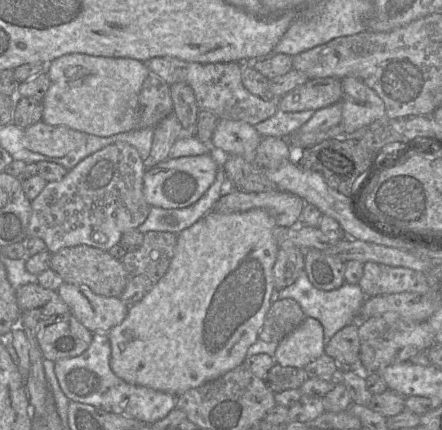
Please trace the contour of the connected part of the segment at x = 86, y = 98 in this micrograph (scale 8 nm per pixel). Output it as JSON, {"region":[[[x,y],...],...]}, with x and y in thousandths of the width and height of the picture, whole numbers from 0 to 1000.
{"region":[[[170,123],[106,147],[102,163],[113,200],[95,230],[100,286],[224,319],[310,302],[314,216],[339,172],[326,144]]]}

